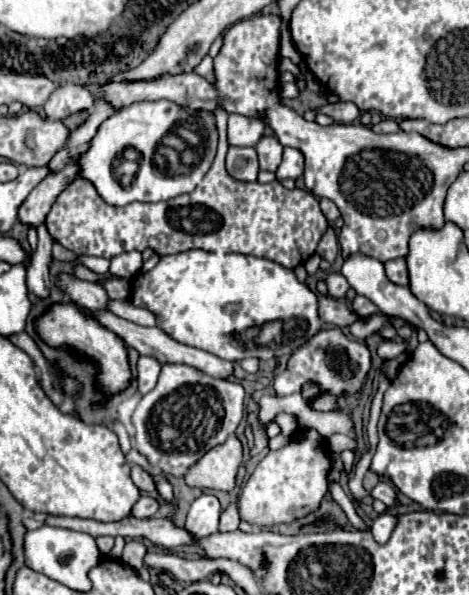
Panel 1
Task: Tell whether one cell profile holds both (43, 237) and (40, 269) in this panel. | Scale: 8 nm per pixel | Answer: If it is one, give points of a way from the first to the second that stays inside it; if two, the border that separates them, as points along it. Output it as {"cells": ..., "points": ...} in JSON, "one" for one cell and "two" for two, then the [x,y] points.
{"cells":"one","points":[[44,253]]}

